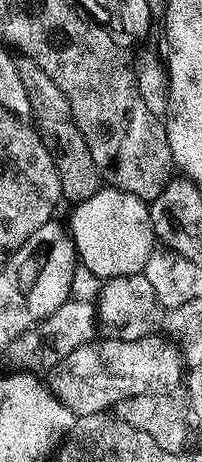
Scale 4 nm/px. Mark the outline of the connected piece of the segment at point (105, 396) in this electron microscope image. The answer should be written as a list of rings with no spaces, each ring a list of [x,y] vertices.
[[[152,335],[133,339],[130,343],[111,340],[96,339],[77,347],[73,355],[65,355],[65,359],[50,370],[51,394],[78,416],[106,413],[133,395],[166,390],[174,386],[171,384],[179,376],[179,380],[184,376],[185,366],[179,351],[166,336]]]

